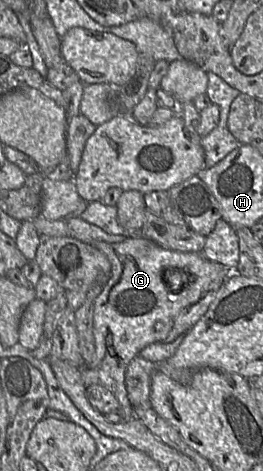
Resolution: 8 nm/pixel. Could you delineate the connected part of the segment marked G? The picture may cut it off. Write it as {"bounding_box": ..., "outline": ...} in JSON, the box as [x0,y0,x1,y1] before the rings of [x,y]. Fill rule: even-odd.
{"bounding_box":[81,237,231,422],"outline":[[[144,237],[126,238],[115,244],[105,241],[90,244],[108,258],[111,276],[94,302],[95,357],[89,366],[81,368],[81,379],[86,388],[101,385],[110,390],[123,412],[123,422],[129,422],[135,418],[125,384],[125,372],[130,361],[146,346],[163,342],[178,314],[196,303],[203,293],[219,290],[231,270],[207,259],[202,252],[168,250]],[[170,268],[182,270],[189,276],[188,283],[179,291],[170,290],[164,281],[165,271]]]}

